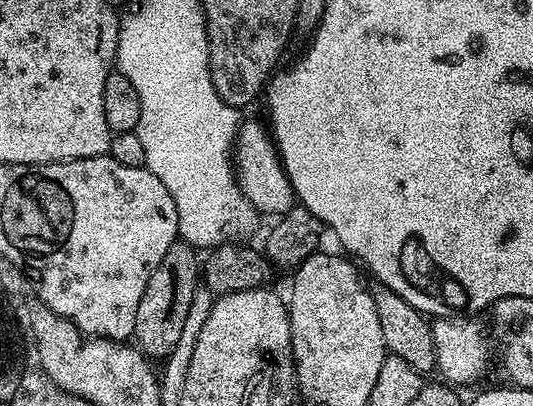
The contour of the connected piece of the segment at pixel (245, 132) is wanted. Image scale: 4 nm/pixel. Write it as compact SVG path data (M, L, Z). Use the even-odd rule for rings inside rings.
M243 121L238 127L238 137L232 151L232 165L238 180L238 186L254 209L263 215L287 214L295 205L294 189L288 180L286 170L282 166L282 158L278 154L278 147L267 127L258 122Z

